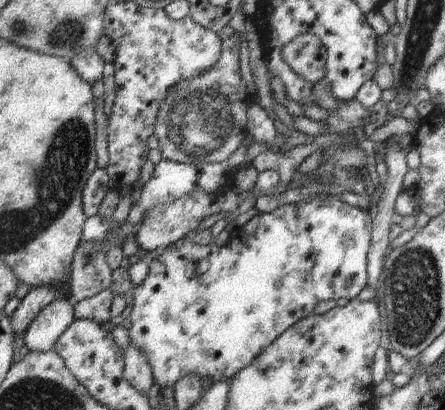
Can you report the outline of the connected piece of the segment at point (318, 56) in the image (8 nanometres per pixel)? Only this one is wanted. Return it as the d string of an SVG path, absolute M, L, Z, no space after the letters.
M306 32L296 36L284 45L282 56L292 72L297 72L306 82L316 84L324 78L327 50L316 35Z

